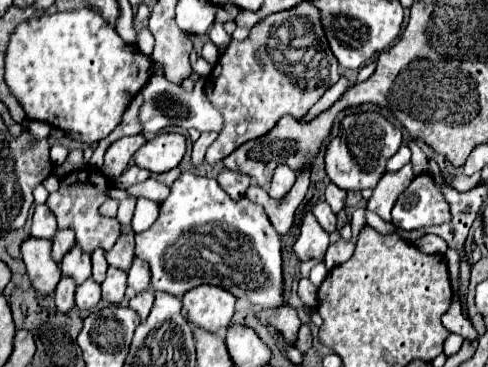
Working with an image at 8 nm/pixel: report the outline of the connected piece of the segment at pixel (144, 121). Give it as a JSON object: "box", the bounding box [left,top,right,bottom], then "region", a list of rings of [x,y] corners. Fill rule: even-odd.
{"box":[139,74,221,134],"region":[[[153,74],[151,82],[147,82],[147,86],[143,88],[143,104],[139,108],[139,122],[141,122],[143,132],[151,132],[151,134],[157,134],[159,130],[167,126],[179,126],[183,130],[195,128],[199,132],[205,132],[205,130],[219,132],[221,130],[219,112],[211,106],[211,102],[207,102],[201,80],[195,84],[193,92],[185,92],[181,86],[175,86],[157,74]]]}

